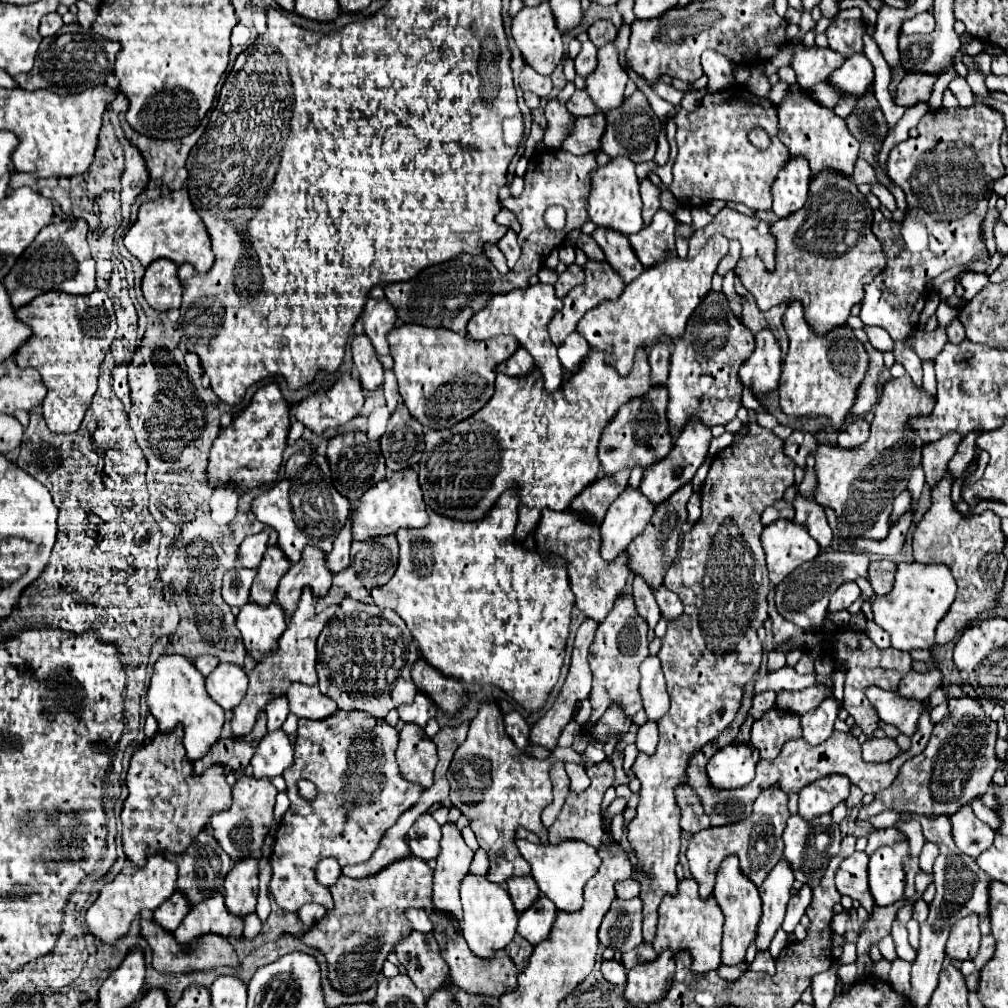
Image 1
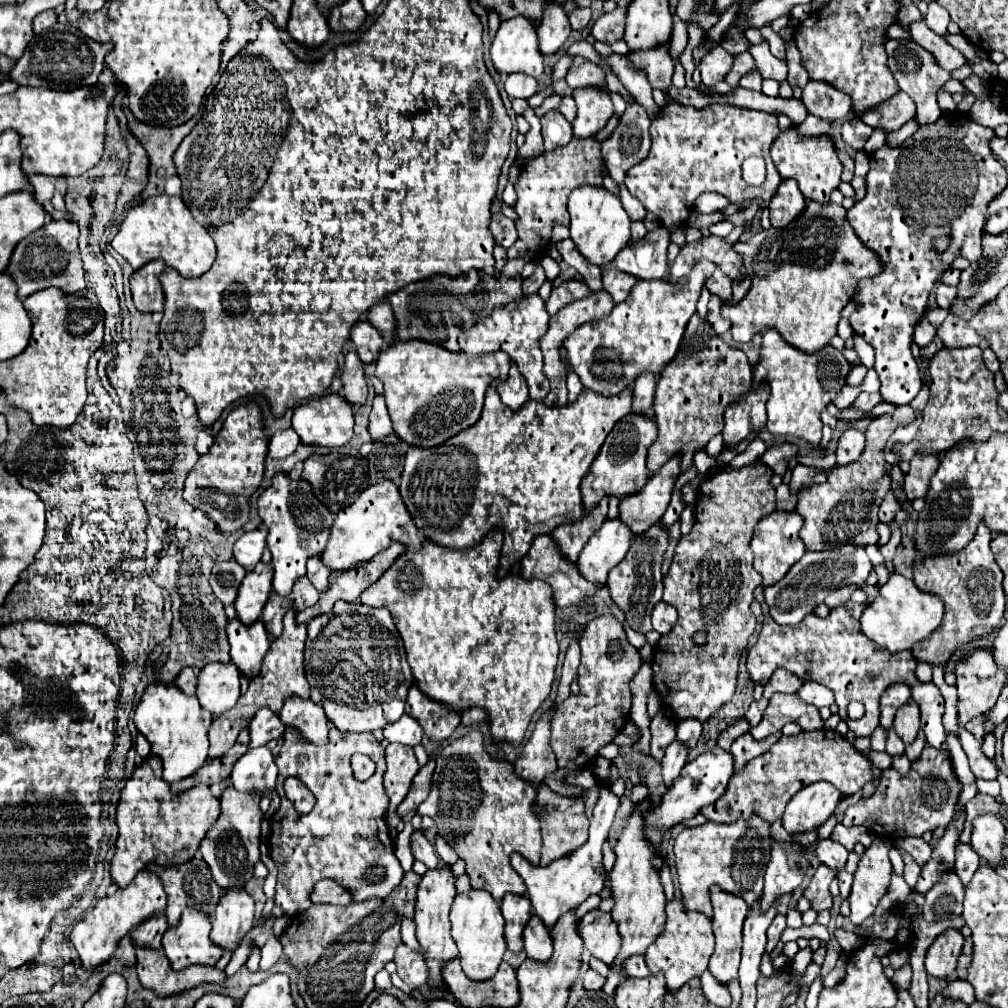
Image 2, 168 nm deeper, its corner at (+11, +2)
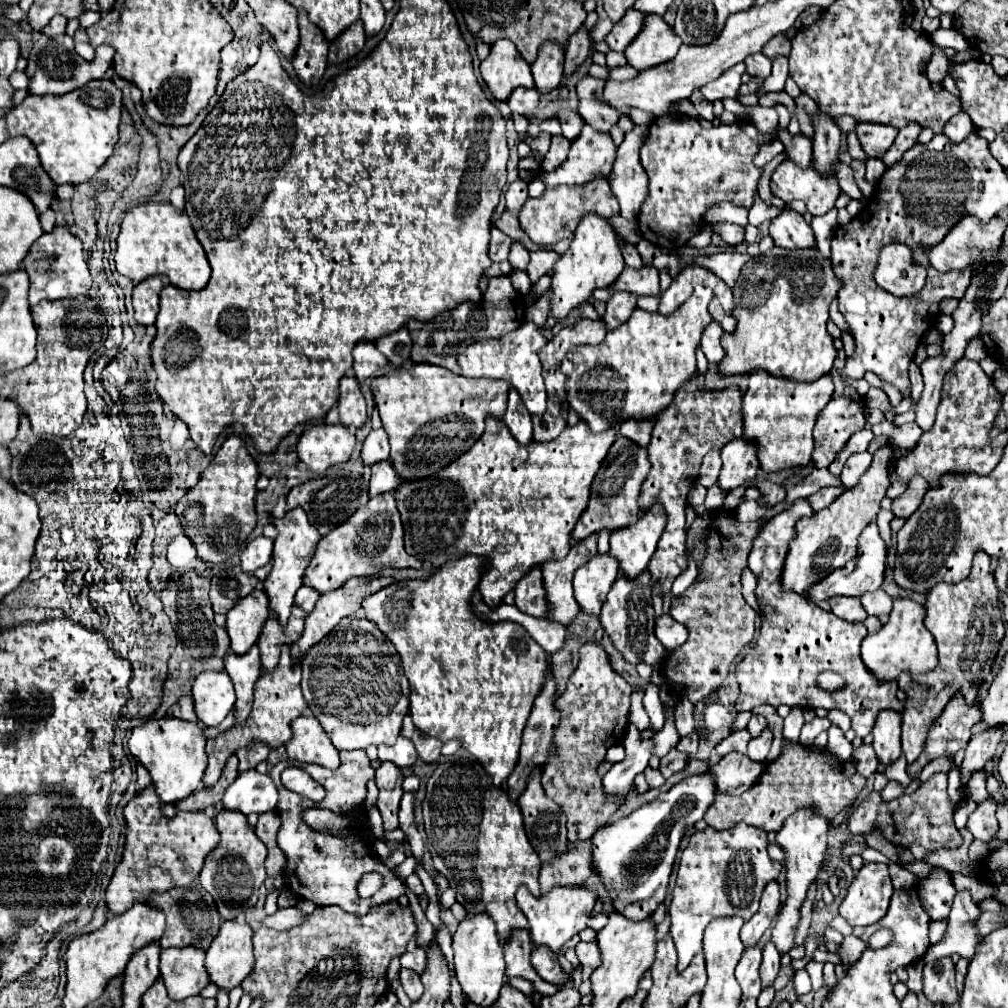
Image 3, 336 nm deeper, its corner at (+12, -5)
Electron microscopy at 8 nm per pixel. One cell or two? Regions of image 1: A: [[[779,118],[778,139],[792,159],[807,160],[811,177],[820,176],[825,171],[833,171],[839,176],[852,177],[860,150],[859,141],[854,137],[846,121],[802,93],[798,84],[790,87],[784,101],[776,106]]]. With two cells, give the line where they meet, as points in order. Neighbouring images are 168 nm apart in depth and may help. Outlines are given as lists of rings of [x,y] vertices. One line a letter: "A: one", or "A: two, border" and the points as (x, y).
A: one

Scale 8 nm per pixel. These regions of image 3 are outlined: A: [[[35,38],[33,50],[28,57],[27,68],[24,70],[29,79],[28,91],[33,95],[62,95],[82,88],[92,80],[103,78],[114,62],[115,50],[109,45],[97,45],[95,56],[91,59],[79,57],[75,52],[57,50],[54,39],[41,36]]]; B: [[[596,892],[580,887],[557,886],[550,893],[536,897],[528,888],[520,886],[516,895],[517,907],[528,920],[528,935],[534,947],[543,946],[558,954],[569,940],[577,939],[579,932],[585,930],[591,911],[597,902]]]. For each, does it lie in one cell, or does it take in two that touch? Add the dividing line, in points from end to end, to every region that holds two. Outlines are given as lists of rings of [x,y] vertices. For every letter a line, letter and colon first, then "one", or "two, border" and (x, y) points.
A: one
B: one

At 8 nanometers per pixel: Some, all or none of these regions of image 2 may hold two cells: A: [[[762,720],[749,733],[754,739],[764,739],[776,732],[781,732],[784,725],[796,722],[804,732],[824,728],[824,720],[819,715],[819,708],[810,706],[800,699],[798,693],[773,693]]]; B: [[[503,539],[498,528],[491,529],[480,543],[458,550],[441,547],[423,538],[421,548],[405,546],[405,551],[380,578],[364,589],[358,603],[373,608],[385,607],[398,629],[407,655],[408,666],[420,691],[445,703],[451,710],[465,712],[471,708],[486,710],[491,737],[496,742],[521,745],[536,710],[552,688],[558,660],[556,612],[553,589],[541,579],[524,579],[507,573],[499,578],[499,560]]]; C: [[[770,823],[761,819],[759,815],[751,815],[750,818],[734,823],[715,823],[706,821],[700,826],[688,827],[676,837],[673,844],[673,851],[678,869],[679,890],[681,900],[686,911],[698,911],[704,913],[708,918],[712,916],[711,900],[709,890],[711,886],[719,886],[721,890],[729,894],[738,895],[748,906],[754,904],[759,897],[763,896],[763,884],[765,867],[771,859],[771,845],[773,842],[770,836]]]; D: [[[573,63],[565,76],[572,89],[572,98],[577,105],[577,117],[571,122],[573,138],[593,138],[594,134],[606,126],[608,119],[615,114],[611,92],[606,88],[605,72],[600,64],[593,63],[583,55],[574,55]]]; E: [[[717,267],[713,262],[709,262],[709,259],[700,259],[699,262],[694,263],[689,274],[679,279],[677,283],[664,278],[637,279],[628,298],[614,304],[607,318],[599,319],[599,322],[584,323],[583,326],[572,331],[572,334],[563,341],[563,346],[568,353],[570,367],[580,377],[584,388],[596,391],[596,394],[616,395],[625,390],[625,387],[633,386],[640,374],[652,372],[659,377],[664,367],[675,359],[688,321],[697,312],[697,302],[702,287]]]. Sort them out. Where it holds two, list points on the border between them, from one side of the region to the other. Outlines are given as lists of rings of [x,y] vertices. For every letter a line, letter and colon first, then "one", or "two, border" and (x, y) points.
A: one
B: one
C: one
D: two, border (605, 87), (600, 85), (584, 86), (574, 90)
E: one

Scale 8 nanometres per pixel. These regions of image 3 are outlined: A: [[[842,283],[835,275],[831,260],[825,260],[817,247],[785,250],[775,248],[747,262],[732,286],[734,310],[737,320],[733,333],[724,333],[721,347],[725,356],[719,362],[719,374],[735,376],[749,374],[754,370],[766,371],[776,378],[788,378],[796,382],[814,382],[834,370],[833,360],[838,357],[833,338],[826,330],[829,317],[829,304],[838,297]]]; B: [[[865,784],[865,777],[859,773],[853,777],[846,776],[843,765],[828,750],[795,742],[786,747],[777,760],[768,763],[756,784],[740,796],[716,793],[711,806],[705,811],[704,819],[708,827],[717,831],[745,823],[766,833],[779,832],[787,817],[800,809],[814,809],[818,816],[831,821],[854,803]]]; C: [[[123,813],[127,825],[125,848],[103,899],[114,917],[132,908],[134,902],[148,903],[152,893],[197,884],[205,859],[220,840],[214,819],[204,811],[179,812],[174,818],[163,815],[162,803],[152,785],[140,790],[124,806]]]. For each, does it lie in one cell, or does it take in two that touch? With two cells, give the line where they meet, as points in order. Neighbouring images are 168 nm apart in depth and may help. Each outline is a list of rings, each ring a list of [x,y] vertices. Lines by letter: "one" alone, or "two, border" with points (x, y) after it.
A: one
B: one
C: one

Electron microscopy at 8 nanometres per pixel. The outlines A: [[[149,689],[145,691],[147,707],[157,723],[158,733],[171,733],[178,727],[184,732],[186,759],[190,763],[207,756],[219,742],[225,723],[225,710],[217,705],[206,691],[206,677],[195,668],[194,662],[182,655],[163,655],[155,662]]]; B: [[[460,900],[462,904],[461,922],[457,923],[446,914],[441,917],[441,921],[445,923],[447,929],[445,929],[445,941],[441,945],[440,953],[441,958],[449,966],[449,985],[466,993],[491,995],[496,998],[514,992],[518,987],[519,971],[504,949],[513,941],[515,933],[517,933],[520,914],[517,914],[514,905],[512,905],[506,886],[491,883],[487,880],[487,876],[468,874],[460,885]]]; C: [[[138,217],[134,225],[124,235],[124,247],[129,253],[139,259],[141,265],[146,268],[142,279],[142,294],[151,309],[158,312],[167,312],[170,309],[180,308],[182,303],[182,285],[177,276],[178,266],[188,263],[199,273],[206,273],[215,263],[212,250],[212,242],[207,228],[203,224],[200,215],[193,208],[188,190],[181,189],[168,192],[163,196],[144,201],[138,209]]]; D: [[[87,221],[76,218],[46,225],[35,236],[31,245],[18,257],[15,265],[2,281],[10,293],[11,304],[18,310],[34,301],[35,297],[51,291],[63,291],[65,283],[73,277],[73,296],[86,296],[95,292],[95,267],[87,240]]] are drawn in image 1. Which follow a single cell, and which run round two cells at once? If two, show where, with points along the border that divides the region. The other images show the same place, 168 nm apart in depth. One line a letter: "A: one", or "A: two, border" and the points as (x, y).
A: one
B: two, border (459, 923), (459, 932), (463, 940), (476, 956), (489, 959), (498, 950), (503, 950)
C: two, border (177, 266), (169, 258), (161, 257), (156, 258), (145, 267)
D: one

